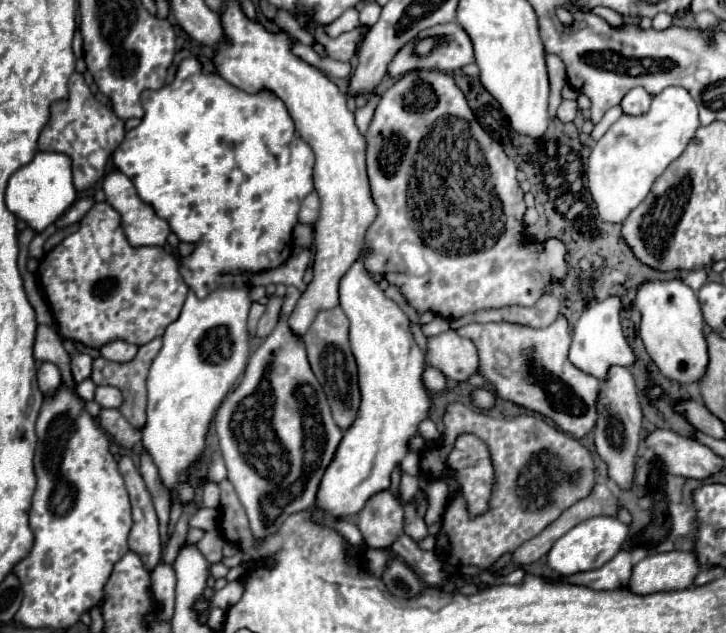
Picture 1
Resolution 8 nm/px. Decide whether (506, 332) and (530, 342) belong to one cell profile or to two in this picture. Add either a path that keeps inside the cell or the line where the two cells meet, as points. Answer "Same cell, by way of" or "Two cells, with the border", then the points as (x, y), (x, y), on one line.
Same cell, by way of (518, 337)

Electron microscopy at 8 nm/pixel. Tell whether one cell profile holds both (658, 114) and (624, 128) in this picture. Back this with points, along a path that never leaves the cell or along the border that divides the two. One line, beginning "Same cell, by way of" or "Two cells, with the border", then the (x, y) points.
Same cell, by way of (641, 124)

